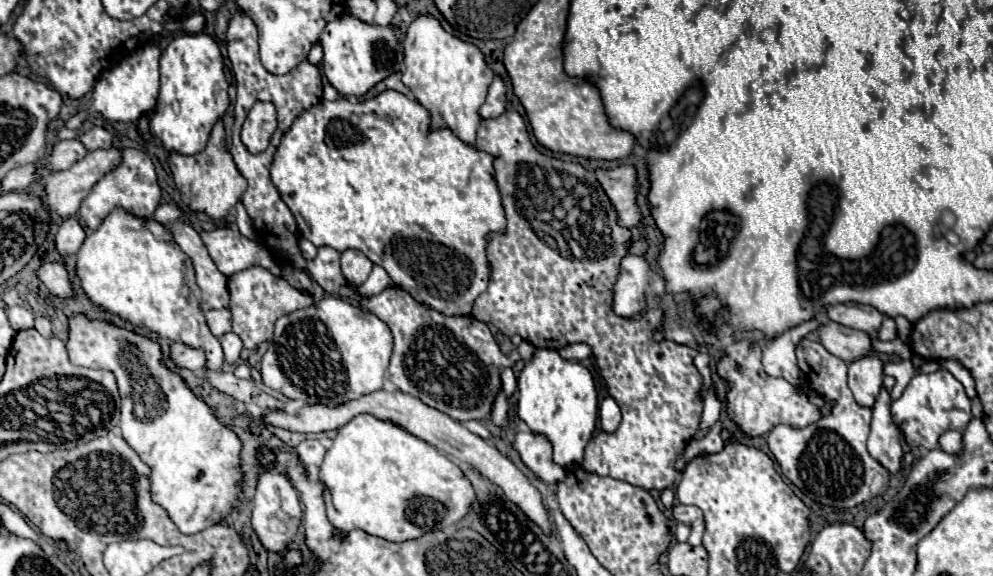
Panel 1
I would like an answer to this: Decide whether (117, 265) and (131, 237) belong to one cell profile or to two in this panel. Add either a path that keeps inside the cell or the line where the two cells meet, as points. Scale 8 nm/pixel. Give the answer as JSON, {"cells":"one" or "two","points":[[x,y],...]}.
{"cells":"one","points":[[124,253]]}

